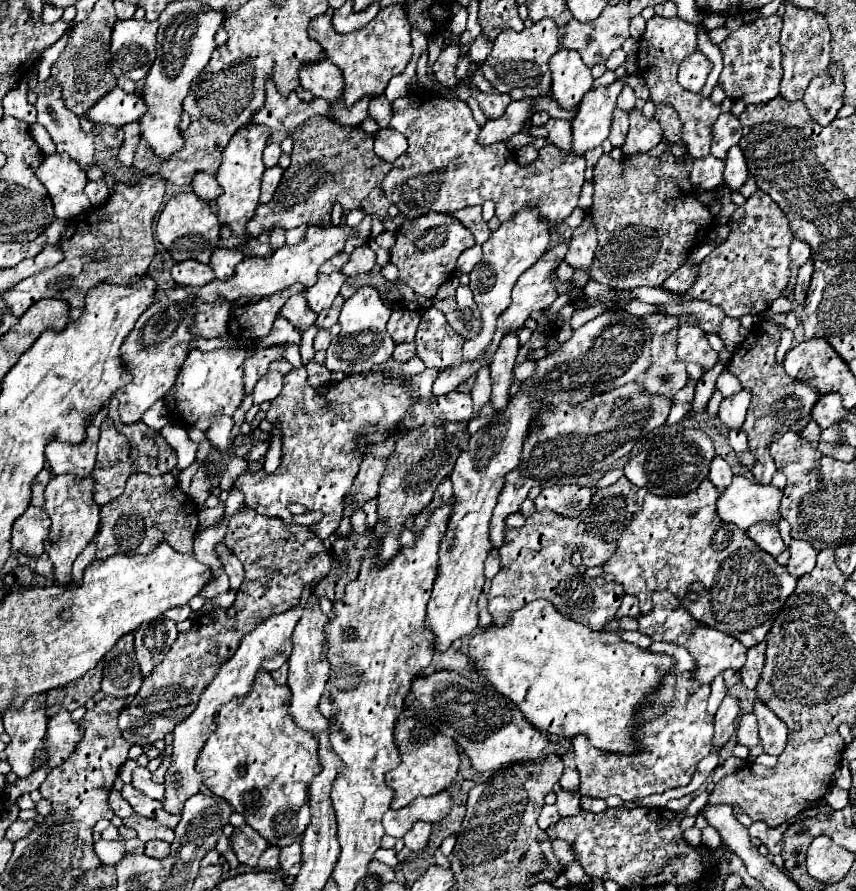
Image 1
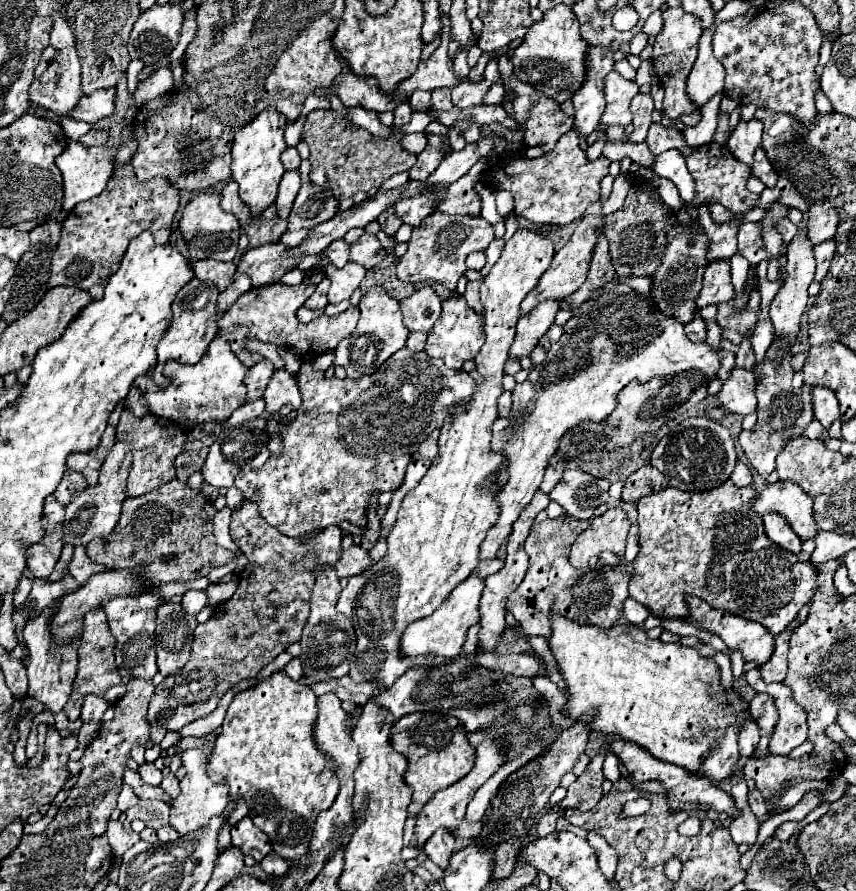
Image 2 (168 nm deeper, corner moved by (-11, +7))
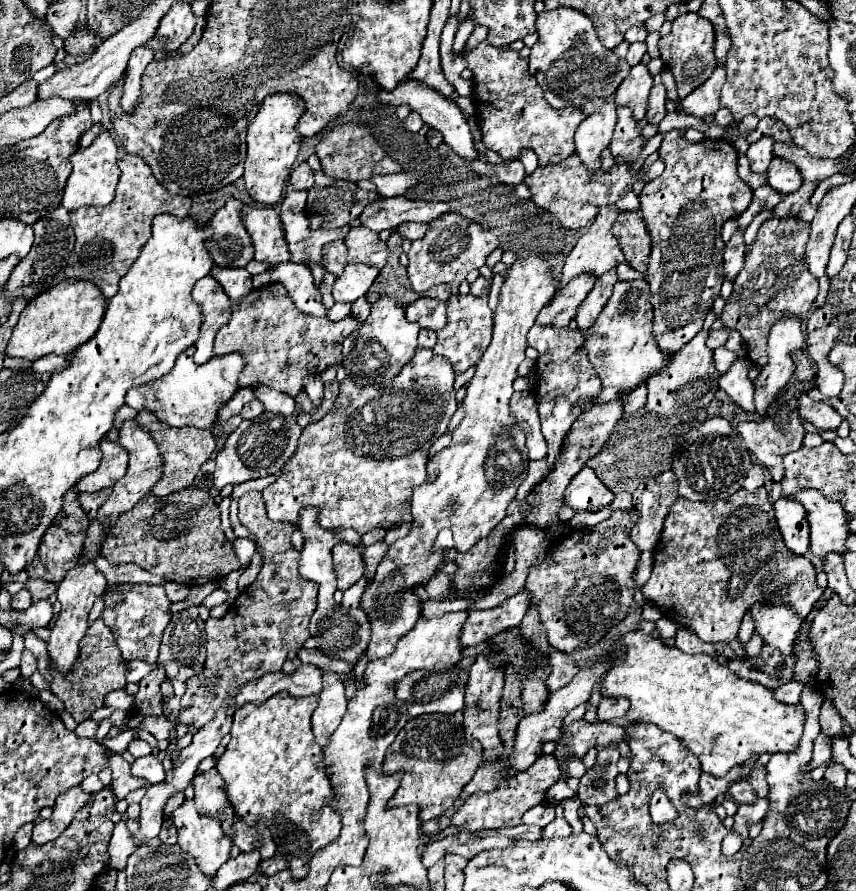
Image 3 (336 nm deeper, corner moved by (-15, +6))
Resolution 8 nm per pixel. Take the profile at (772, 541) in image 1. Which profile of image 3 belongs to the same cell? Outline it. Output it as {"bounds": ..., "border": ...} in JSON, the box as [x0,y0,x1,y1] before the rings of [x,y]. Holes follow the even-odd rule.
{"bounds":[773,497,809,555],"border":[[[781,497],[773,503],[775,519],[787,549],[795,555],[805,555],[809,551],[809,533],[807,533],[807,515],[797,501]]]}

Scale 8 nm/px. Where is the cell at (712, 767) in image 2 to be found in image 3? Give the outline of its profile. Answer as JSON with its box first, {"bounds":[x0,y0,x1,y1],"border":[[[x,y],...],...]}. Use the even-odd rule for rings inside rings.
{"bounds":[683,767,741,807],"border":[[[733,767],[725,777],[715,777],[709,773],[701,773],[699,779],[699,793],[691,795],[691,793],[683,793],[683,803],[687,807],[701,807],[705,803],[713,803],[717,795],[727,793],[731,789],[731,785],[737,781],[737,777],[741,775],[741,767]]]}

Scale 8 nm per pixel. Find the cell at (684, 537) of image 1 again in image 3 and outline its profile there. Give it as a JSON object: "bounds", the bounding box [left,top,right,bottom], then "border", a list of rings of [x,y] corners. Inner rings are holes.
{"bounds":[641,487,823,643],"border":[[[759,487],[755,493],[739,489],[729,499],[715,503],[689,501],[679,497],[675,505],[669,507],[661,531],[661,541],[653,555],[651,577],[641,587],[643,597],[651,601],[663,613],[663,617],[695,631],[699,639],[707,643],[735,641],[745,611],[755,603],[787,605],[797,613],[797,617],[805,619],[823,595],[823,589],[815,583],[813,563],[785,547],[775,523],[773,503],[769,501],[765,487]]]}

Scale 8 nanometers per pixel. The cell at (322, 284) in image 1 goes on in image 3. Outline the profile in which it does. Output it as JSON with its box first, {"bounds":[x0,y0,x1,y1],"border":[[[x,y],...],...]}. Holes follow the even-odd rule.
{"bounds":[333,265,377,303],"border":[[[347,265],[343,275],[337,277],[335,287],[333,287],[333,297],[335,301],[349,301],[353,303],[355,299],[363,297],[371,283],[377,277],[377,269],[375,267],[367,267],[367,265]]]}

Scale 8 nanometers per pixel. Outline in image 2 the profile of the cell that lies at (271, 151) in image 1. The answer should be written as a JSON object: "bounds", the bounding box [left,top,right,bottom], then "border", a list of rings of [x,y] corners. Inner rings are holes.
{"bounds":[281,148,301,170],"border":[[[287,148],[281,156],[281,162],[285,166],[285,170],[297,170],[299,164],[301,164],[301,158],[299,158],[299,152],[297,148]]]}

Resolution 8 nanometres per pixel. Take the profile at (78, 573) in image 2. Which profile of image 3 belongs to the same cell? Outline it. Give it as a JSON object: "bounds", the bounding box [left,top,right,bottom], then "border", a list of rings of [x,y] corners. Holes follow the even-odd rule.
{"bounds":[93,555,165,585],"border":[[[97,555],[93,563],[95,563],[97,571],[105,575],[109,585],[113,585],[113,583],[161,583],[163,585],[165,583],[161,577],[151,575],[137,565],[127,565],[127,563],[111,565],[101,555]]]}

